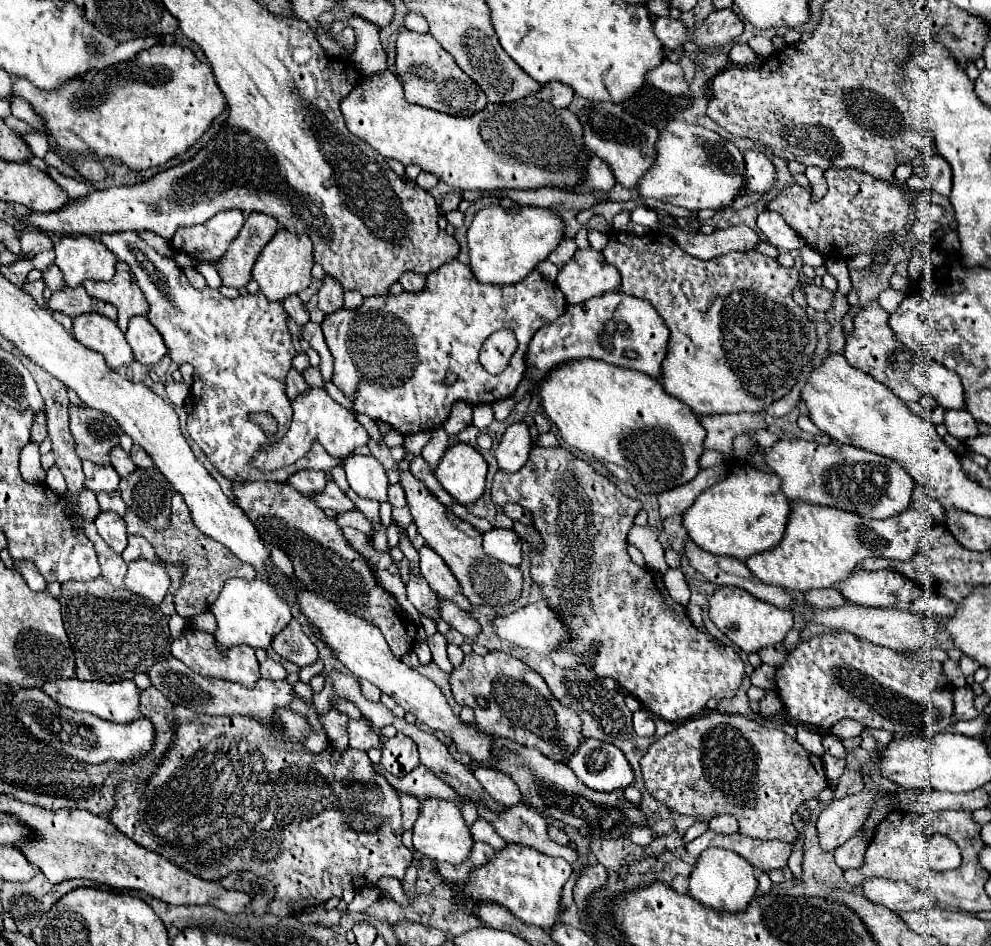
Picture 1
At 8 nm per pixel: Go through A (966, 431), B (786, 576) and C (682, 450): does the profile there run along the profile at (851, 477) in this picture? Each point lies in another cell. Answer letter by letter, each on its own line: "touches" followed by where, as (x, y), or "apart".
A: apart
B: touches (850, 511)
C: apart

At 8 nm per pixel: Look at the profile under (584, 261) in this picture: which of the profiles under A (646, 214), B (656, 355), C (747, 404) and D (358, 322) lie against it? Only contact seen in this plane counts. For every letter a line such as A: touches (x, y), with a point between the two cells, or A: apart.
A: apart
B: touches (593, 297)
C: touches (615, 267)
D: touches (561, 291)

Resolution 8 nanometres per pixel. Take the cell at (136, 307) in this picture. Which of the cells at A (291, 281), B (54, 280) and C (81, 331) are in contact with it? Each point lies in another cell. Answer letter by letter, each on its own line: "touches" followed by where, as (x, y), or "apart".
A: apart
B: apart
C: touches (119, 327)

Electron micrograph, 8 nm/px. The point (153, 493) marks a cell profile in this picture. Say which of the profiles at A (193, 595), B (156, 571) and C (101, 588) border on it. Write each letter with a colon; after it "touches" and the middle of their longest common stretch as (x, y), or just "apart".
A: touches (151, 525)
B: apart
C: apart

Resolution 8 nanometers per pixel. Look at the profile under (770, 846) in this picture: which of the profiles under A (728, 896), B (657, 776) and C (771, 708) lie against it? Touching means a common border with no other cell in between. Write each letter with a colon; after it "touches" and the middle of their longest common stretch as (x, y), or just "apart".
A: touches (731, 851)
B: touches (764, 839)
C: apart

